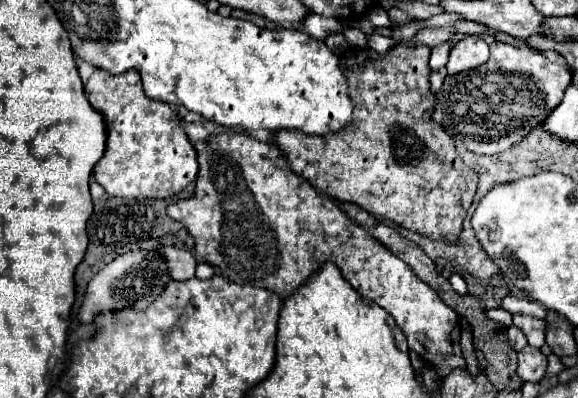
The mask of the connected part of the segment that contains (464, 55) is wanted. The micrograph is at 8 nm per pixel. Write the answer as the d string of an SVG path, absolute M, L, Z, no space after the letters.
M463 36L451 50L447 70L449 74L479 68L489 58L489 44L481 36Z

